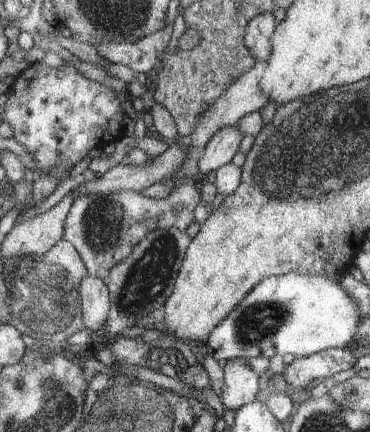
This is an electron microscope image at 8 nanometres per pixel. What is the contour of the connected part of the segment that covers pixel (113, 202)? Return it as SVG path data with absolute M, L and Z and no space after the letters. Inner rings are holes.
M190 185L173 187L173 192L162 200L143 196L139 191L113 192L107 196L95 194L79 196L73 202L63 239L72 243L80 252L88 276L107 280L111 271L125 261L125 258L128 258L136 246L149 233L153 233L153 230L175 228L185 231L185 228L193 222L193 210L197 208L199 200L202 200L199 190ZM179 205L182 208L176 210Z

